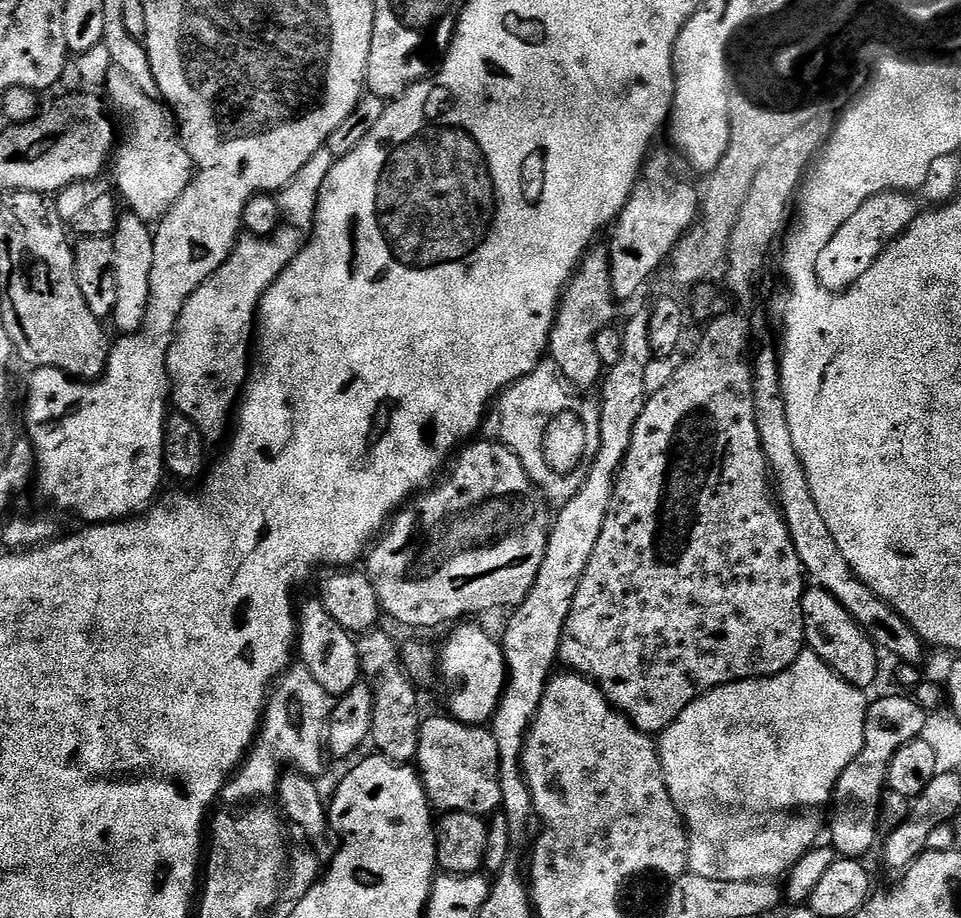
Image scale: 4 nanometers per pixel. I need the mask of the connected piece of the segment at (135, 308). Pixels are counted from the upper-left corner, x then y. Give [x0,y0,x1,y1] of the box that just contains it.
[110,211,154,333]

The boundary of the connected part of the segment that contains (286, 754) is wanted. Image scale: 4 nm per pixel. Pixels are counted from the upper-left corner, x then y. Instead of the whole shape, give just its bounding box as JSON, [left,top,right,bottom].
[221,662,334,808]

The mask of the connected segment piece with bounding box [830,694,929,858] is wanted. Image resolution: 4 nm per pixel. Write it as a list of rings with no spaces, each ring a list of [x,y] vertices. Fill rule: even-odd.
[[[896,695],[898,696],[884,696],[881,700],[873,699],[869,703],[862,750],[856,755],[854,762],[850,762],[846,770],[842,770],[842,778],[838,778],[836,783],[836,790],[830,805],[830,813],[832,812],[832,841],[830,844],[844,858],[864,858],[864,855],[875,846],[880,826],[880,799],[884,797],[888,783],[888,763],[898,750],[902,750],[902,746],[906,746],[911,740],[921,739],[923,726],[929,716],[929,713],[925,712],[911,695]]]

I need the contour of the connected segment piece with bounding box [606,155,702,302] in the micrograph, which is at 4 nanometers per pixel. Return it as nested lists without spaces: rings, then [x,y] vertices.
[[[653,155],[645,163],[642,175],[637,183],[632,197],[626,202],[626,206],[620,211],[614,223],[611,225],[612,241],[606,244],[608,257],[610,258],[610,286],[616,295],[617,301],[632,300],[644,288],[644,283],[659,270],[665,267],[666,261],[671,257],[673,248],[685,236],[685,233],[692,227],[698,216],[698,209],[701,207],[702,196],[696,188],[687,180],[680,176],[676,169],[676,164],[668,156]]]

